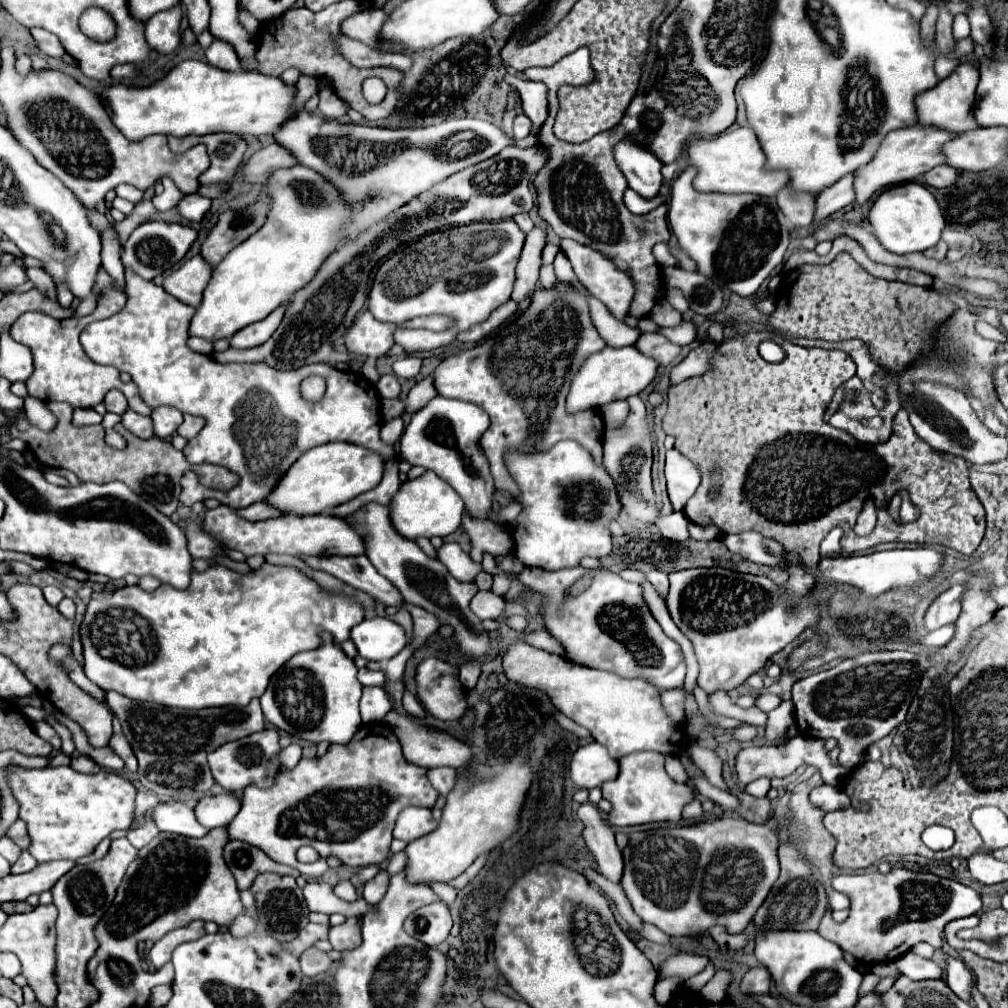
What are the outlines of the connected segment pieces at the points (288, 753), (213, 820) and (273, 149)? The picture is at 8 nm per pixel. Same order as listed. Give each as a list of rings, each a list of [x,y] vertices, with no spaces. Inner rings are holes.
[[[291,744],[291,746],[283,748],[279,758],[281,758],[281,768],[285,768],[285,770],[295,768],[297,762],[301,760],[301,746],[299,744]]]
[[[219,794],[199,800],[199,804],[195,806],[195,814],[201,826],[213,830],[217,826],[227,826],[237,816],[239,808],[241,802],[235,794]]]
[[[271,144],[259,152],[255,152],[243,166],[241,174],[243,174],[243,180],[245,182],[251,182],[251,184],[263,184],[273,170],[277,168],[285,168],[285,166],[293,166],[297,164],[295,158],[285,150],[281,148],[279,144]]]

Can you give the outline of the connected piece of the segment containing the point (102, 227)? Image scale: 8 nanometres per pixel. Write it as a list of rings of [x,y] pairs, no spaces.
[[[85,208],[85,212],[87,212],[87,218],[89,218],[89,224],[91,224],[99,234],[103,234],[103,232],[107,232],[107,230],[111,228],[111,220],[109,220],[105,214],[101,214],[101,212],[97,212],[97,210],[89,210],[89,208]]]

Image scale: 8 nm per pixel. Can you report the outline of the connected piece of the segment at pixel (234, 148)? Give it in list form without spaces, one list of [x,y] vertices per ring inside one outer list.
[[[215,132],[209,136],[185,136],[185,138],[169,138],[169,148],[173,152],[185,152],[195,144],[205,144],[211,166],[199,178],[201,184],[213,182],[229,182],[239,164],[243,162],[243,154],[247,142],[239,134]]]

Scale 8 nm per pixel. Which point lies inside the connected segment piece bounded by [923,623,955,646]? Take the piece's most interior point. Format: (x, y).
(940, 637)

